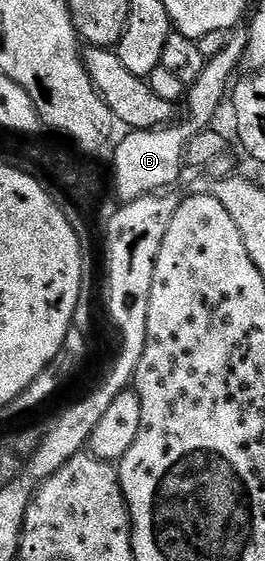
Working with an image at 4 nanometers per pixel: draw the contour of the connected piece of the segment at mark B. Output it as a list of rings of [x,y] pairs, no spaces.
[[[237,28],[232,31],[227,40],[227,48],[223,48],[223,52],[219,52],[219,56],[208,59],[203,68],[203,76],[199,76],[199,80],[195,80],[193,85],[187,90],[187,103],[189,102],[189,122],[185,122],[182,126],[178,124],[170,124],[167,126],[158,126],[155,130],[134,130],[126,133],[126,138],[117,146],[117,151],[113,154],[113,186],[117,189],[117,194],[121,197],[122,203],[130,202],[136,198],[142,198],[148,194],[156,194],[158,192],[168,191],[168,186],[173,186],[181,178],[181,166],[186,165],[185,149],[187,144],[193,138],[194,133],[214,125],[213,117],[221,110],[221,105],[226,105],[227,95],[231,90],[231,83],[234,81],[233,73],[237,69],[242,69],[245,61],[245,49],[249,43],[248,33],[244,29]]]

